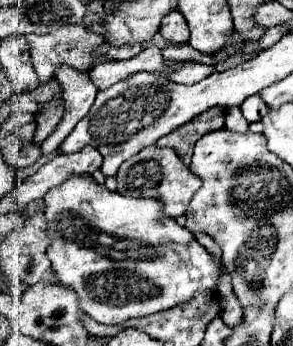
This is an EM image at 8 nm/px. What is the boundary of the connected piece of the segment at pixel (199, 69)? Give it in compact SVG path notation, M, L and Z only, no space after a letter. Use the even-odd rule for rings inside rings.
M185 63L185 67L181 67L181 71L175 71L173 75L169 75L169 79L175 83L181 83L181 85L195 85L195 83L203 81L205 77L209 77L211 73L215 73L213 65Z

